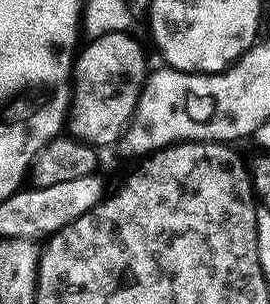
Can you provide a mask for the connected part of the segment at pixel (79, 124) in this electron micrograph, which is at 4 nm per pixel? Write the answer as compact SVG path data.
M108 31L106 35L98 35L88 40L89 44L80 48L73 66L71 80L71 104L67 116L67 127L72 138L83 143L92 143L98 149L104 149L118 142L128 130L136 113L137 102L147 78L145 67L145 51L137 39L132 39L129 31Z

